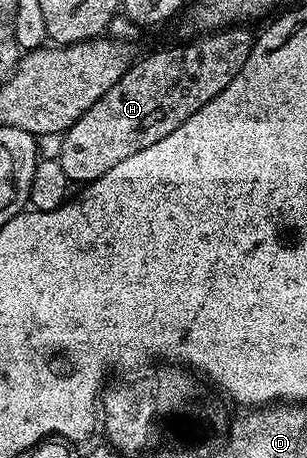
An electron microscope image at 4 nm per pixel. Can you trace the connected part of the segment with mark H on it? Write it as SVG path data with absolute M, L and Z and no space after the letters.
M238 24L232 28L222 28L204 36L197 36L194 42L189 42L186 46L169 46L166 50L157 50L154 54L149 54L146 58L138 57L130 66L129 70L71 128L65 131L60 139L61 151L55 154L58 164L67 172L70 183L88 184L103 176L103 172L111 172L115 164L120 164L122 160L127 160L135 156L135 152L143 152L143 148L151 148L151 144L156 144L158 140L163 140L163 136L171 136L179 124L183 124L203 104L215 100L231 80L247 64L247 56L253 47L254 31L249 31L244 25Z

